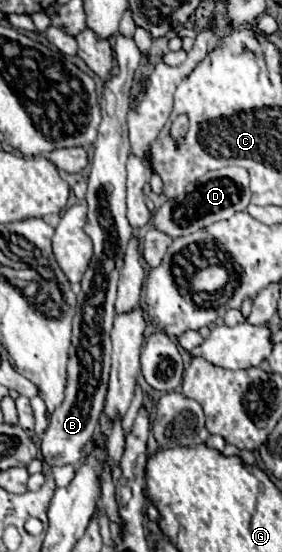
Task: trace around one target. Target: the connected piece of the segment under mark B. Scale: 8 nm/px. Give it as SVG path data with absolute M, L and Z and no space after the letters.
M117 33L115 37L115 59L121 69L117 77L111 77L103 87L101 105L101 125L99 135L95 141L95 153L91 161L91 175L89 175L89 189L87 189L87 205L89 205L89 225L85 233L93 239L95 253L93 259L83 275L81 293L77 295L77 313L73 319L73 345L69 351L69 365L67 365L67 387L65 387L65 401L59 409L53 411L49 419L49 427L43 435L41 453L43 461L49 467L57 465L73 465L81 461L83 449L99 425L99 417L105 403L105 391L109 385L109 371L111 371L111 339L109 331L115 317L115 293L117 293L117 277L123 265L123 253L127 249L127 241L133 235L133 227L125 219L125 163L131 155L129 137L127 137L127 113L133 103L133 81L135 71L141 63L141 53L133 39L123 37Z

